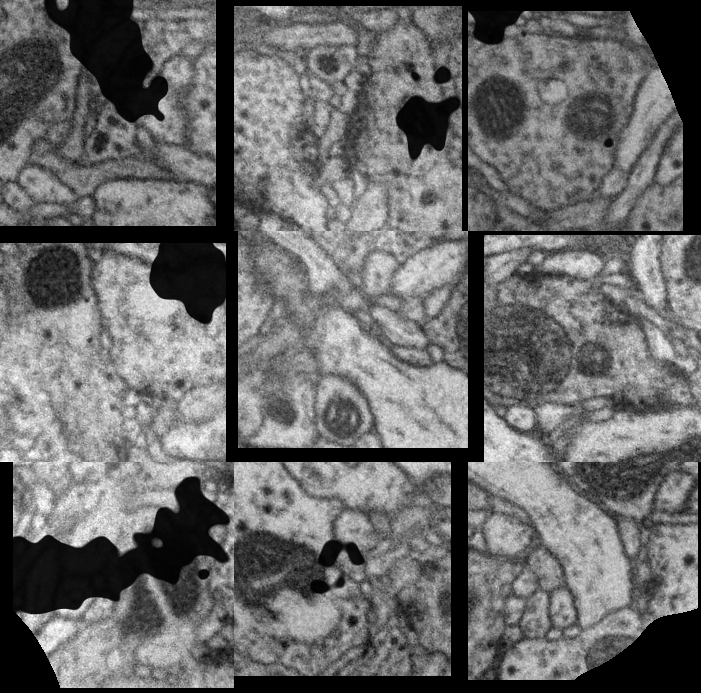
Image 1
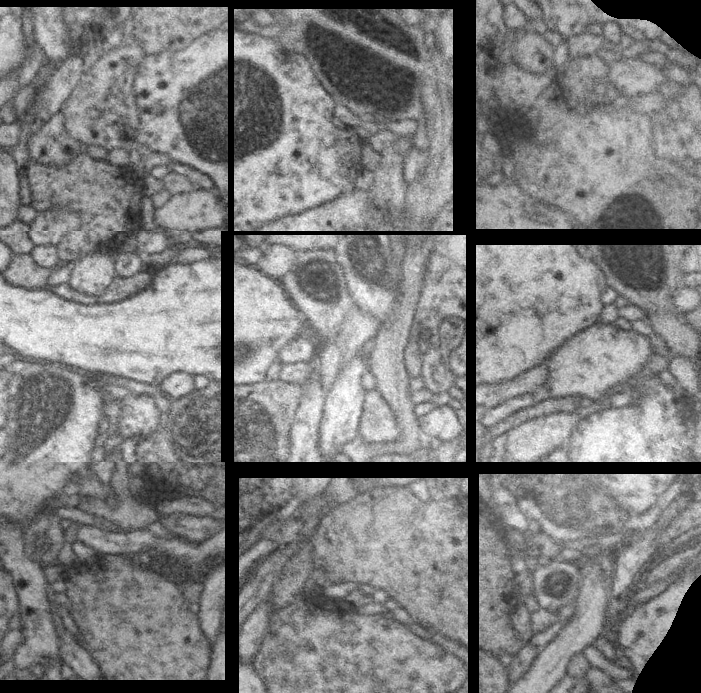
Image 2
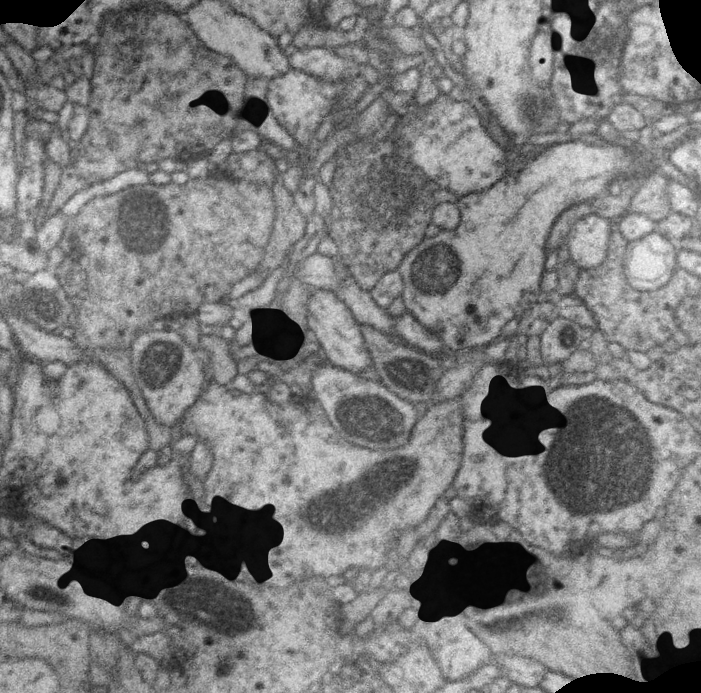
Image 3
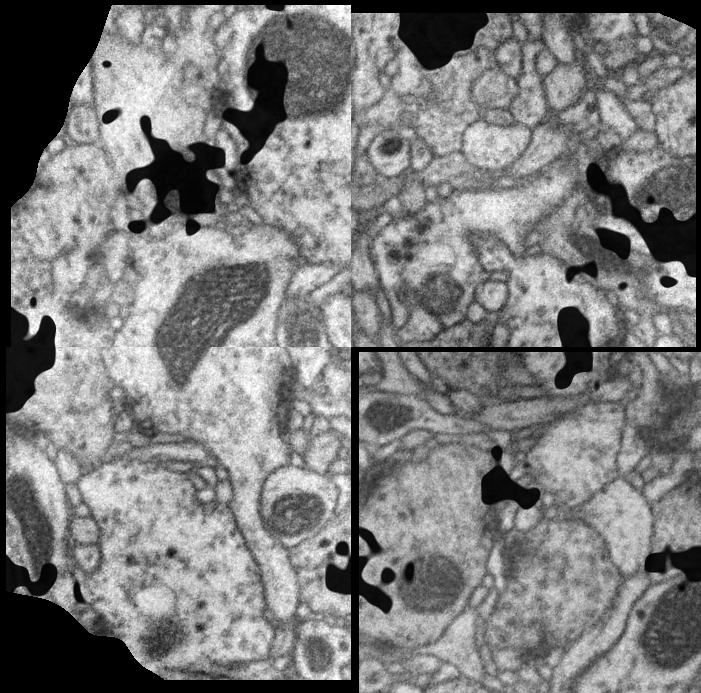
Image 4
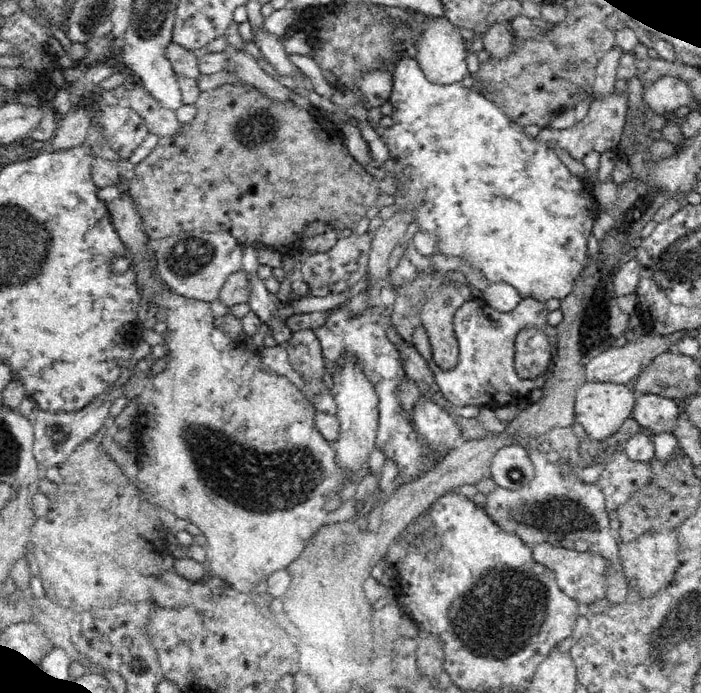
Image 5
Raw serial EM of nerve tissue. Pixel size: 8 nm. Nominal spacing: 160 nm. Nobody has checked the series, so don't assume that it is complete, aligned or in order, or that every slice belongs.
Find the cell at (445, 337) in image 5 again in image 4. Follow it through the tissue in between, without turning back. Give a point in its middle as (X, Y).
(423, 325)

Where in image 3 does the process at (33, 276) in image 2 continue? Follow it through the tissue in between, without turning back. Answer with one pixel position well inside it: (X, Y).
(650, 198)

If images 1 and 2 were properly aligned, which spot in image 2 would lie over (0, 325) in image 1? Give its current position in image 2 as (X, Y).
(650, 160)

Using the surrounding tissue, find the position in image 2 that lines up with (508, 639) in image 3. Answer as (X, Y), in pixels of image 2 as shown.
(406, 31)

